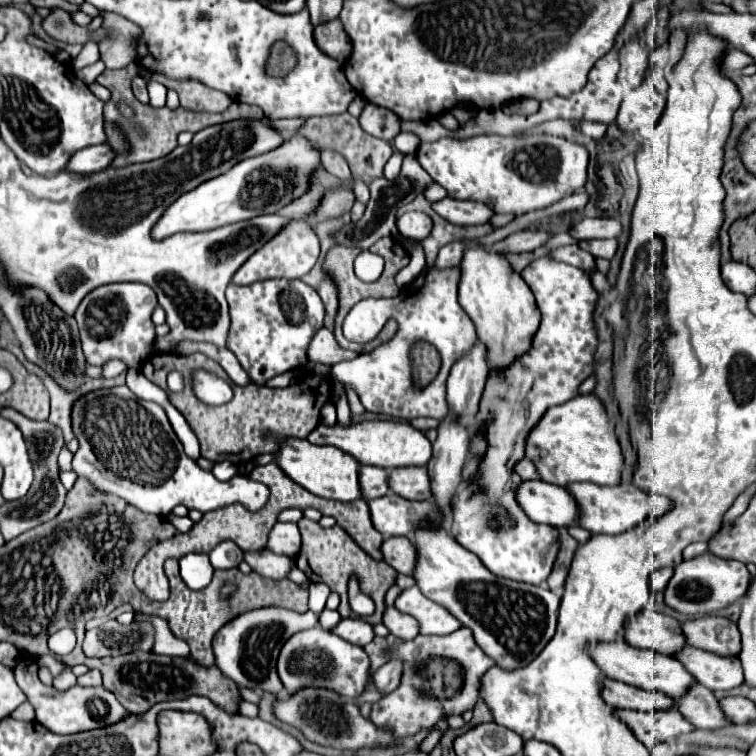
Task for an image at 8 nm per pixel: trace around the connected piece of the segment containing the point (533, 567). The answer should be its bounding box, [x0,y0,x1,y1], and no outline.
[451,257,599,585]

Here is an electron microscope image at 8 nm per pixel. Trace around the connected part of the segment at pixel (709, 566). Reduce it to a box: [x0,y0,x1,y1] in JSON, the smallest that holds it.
[665,551,751,617]

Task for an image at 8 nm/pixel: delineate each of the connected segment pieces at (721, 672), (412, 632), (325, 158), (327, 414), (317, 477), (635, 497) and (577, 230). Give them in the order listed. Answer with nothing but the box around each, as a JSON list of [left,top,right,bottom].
[[677,647,743,691],[383,607,419,641],[321,151,351,179],[321,402,337,426],[275,439,361,501],[567,483,673,535],[569,217,623,241]]

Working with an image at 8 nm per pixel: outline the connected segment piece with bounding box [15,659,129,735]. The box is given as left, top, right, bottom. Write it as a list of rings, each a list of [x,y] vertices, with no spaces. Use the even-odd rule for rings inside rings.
[[[23,659],[15,667],[15,679],[17,679],[19,687],[23,689],[23,693],[27,695],[29,703],[35,707],[35,719],[41,725],[45,725],[49,731],[59,733],[59,735],[71,735],[71,733],[79,733],[79,731],[99,729],[105,725],[113,725],[113,723],[125,719],[125,715],[129,715],[125,711],[125,707],[115,699],[115,695],[111,691],[107,691],[105,687],[75,685],[63,693],[55,691],[53,687],[45,687],[37,677],[37,663],[33,659]]]

